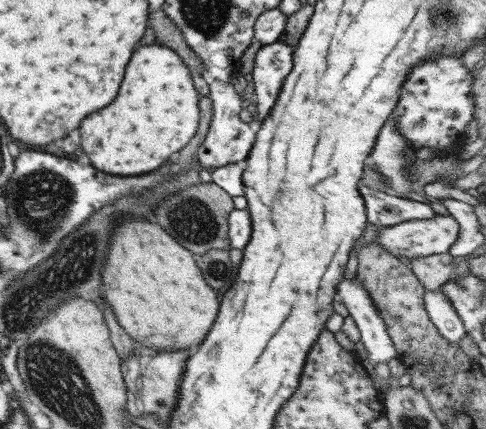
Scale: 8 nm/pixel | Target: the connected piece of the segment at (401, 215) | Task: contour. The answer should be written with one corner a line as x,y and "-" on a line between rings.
363,184
359,185
359,191
365,202
367,219
378,227
392,226
414,218
432,218
436,214
429,204
402,199
391,192
371,189

